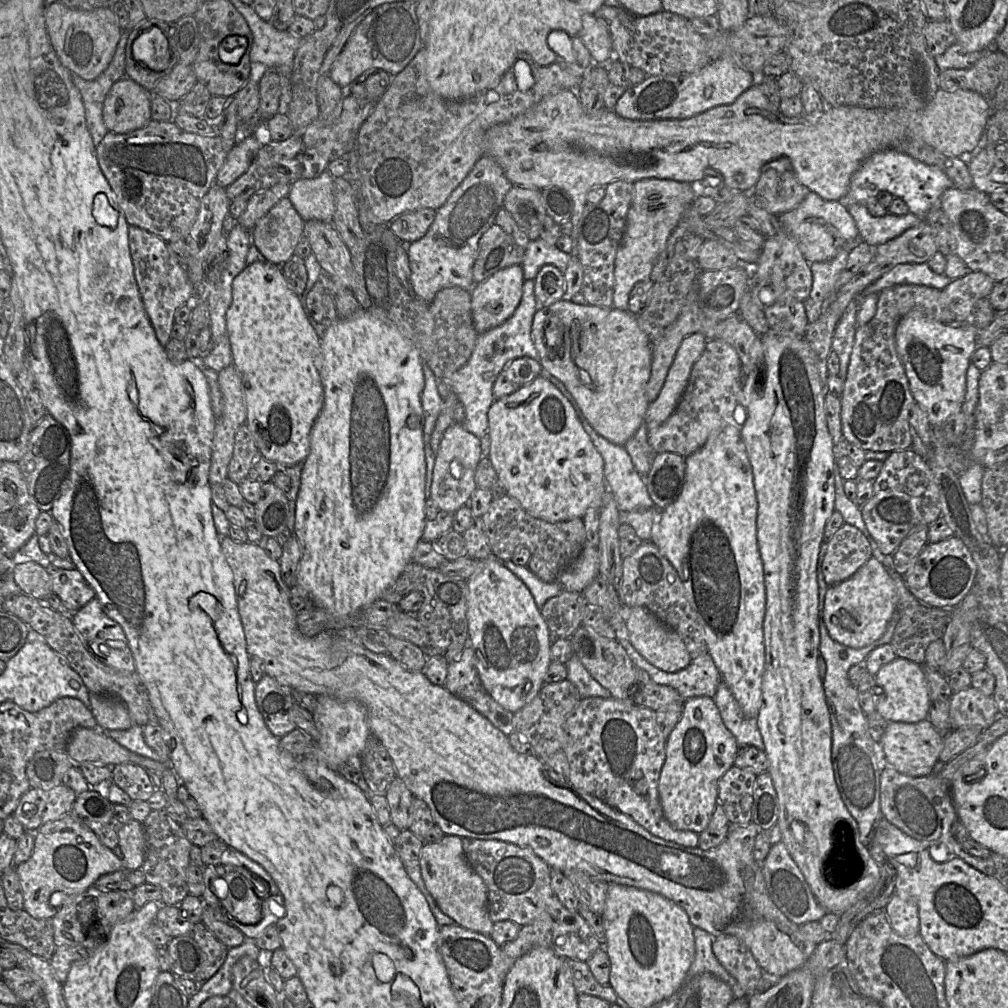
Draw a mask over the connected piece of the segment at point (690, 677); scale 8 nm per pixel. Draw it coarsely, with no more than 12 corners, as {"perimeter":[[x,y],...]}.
{"perimeter":[[628,638],[618,642],[652,682],[683,699],[712,698],[723,682],[710,654],[668,673],[650,664]]}

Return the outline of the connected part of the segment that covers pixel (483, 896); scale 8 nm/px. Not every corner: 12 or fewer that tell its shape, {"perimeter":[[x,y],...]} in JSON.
{"perimeter":[[462,838],[424,843],[419,865],[444,914],[486,936],[487,888]]}

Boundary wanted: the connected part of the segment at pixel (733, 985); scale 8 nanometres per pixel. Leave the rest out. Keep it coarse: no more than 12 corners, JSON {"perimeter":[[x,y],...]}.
{"perimeter":[[693,927],[694,959],[680,986],[708,972],[729,985],[746,992],[712,953],[712,936]]}

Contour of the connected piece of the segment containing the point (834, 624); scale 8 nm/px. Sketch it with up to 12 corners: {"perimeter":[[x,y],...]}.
{"perimeter":[[872,556],[828,587],[823,620],[858,649],[896,610],[890,570]]}

